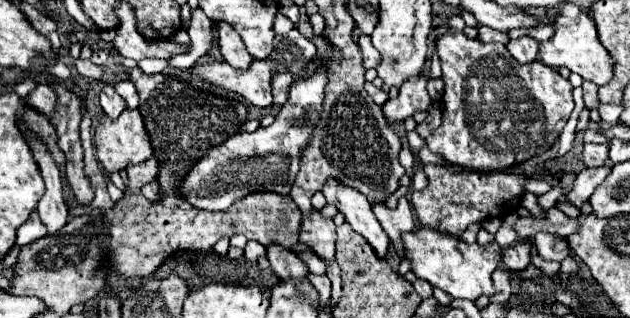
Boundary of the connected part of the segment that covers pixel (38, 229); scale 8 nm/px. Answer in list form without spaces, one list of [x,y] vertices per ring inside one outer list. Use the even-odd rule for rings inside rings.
[[[33,211],[31,219],[27,223],[23,223],[21,229],[17,229],[17,245],[23,247],[23,245],[33,243],[33,241],[37,241],[37,239],[41,239],[45,235],[47,235],[47,229],[45,229],[43,221],[39,219],[39,213]]]

